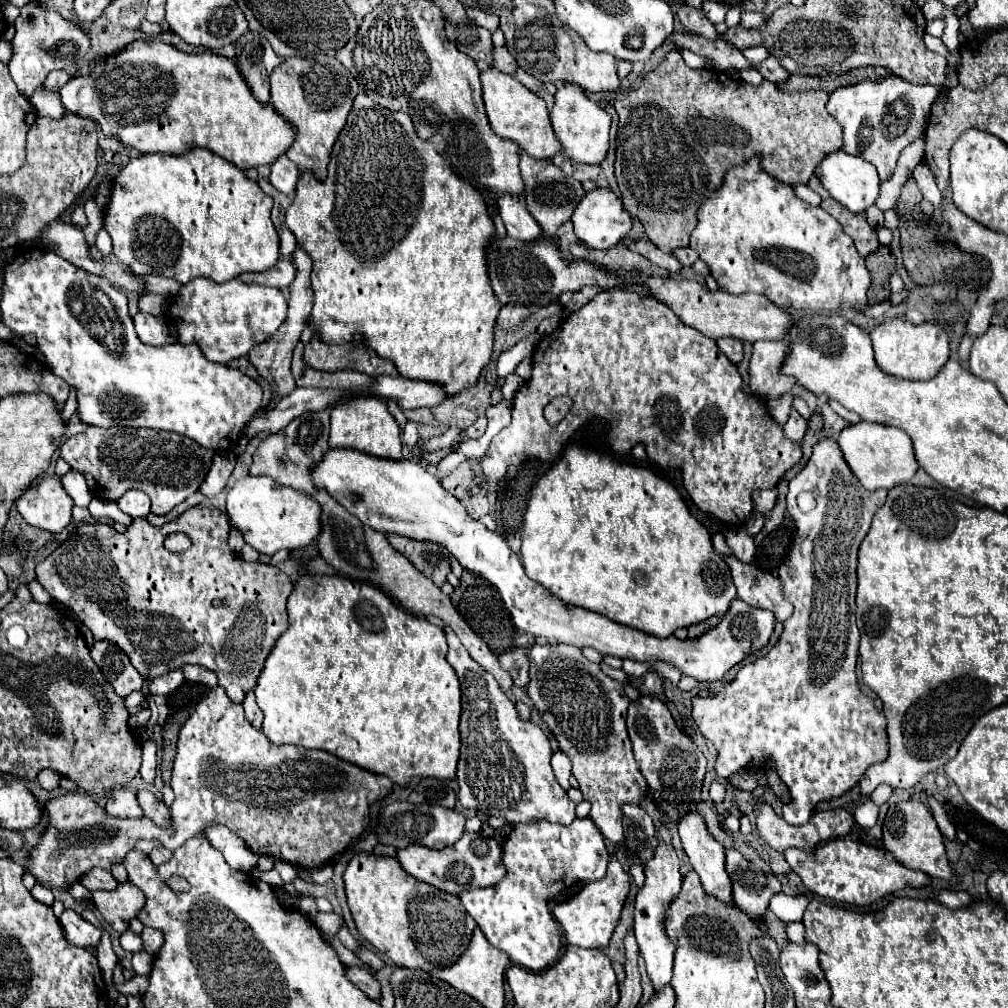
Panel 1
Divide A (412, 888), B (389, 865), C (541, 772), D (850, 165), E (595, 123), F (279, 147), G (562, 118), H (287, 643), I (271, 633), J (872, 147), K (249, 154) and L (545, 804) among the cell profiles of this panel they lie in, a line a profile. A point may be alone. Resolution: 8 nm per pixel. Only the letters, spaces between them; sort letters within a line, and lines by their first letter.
A B
C L
D
E G
F K
H
I
J

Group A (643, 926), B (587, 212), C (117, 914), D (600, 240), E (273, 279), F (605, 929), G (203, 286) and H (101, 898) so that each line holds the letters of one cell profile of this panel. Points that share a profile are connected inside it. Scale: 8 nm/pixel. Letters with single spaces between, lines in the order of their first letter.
A
B D
C H
E
F
G

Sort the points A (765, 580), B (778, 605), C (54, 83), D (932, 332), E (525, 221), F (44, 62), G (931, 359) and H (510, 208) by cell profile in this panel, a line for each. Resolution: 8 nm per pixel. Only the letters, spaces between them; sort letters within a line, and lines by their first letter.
A B
C
D G
E H
F

